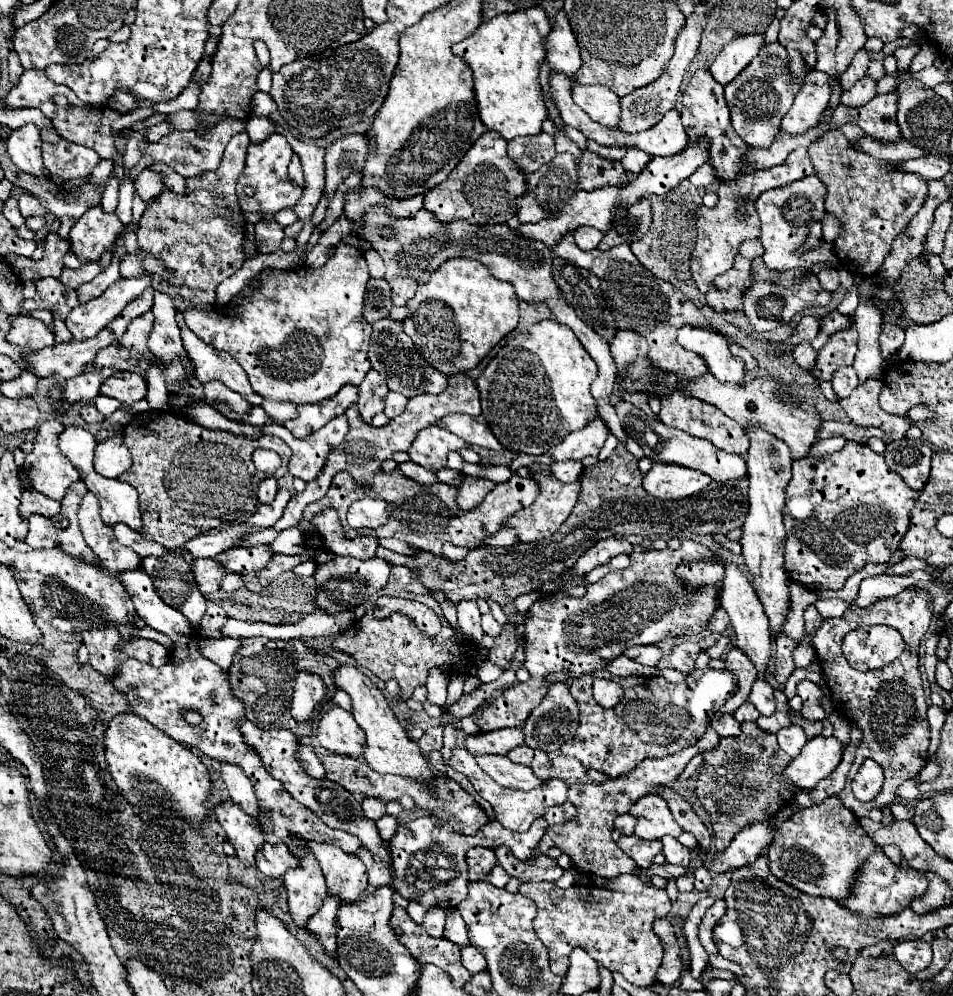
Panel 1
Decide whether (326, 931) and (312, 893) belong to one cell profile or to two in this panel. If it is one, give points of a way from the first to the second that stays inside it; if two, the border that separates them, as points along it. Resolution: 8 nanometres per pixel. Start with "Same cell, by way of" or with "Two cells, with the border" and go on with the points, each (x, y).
Two cells, with the border (306, 928), (310, 918), (319, 912), (324, 898), (328, 895)

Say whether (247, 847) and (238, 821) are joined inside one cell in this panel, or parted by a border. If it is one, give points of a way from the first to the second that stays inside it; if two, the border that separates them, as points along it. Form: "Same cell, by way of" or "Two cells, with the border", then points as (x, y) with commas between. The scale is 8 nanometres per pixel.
Same cell, by way of (245, 833)

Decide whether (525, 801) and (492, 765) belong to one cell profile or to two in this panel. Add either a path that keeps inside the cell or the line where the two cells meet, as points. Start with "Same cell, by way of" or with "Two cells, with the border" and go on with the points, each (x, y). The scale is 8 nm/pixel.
Two cells, with the border (475, 757), (480, 768), (491, 779), (494, 779), (495, 783), (500, 784), (504, 788), (529, 792), (545, 784), (545, 781)

